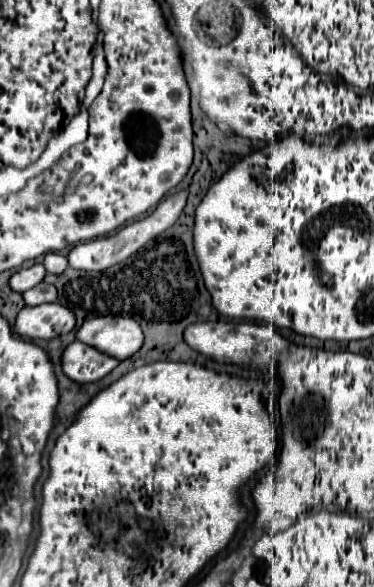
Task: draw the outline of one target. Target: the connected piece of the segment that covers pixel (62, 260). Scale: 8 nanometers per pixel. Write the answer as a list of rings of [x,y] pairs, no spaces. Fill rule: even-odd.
[[[46,254],[44,256],[44,266],[50,274],[62,274],[68,268],[68,260],[64,254]]]

